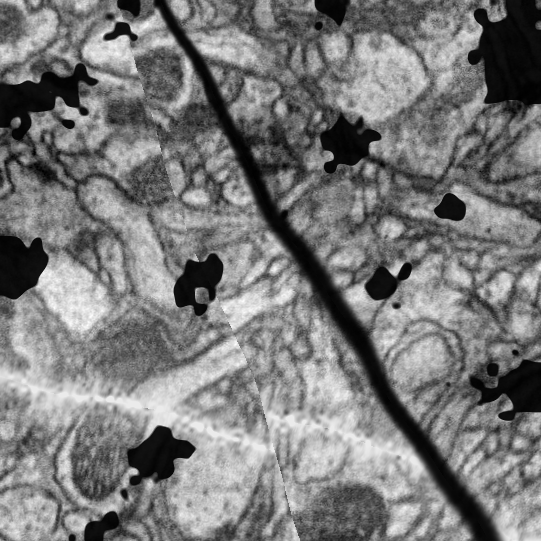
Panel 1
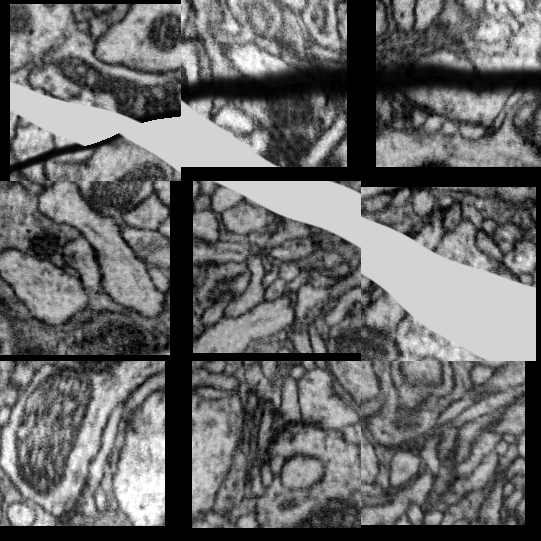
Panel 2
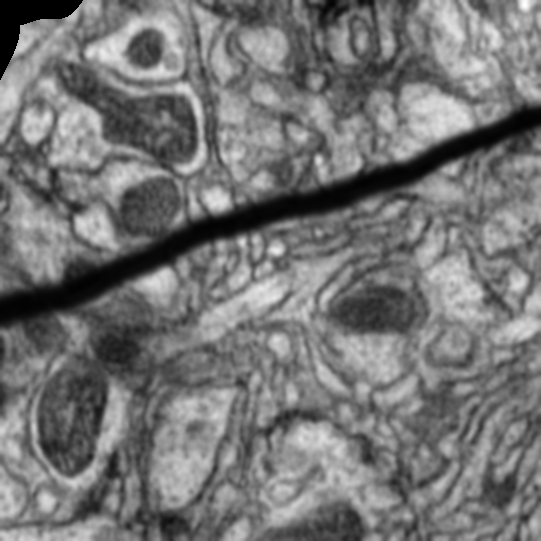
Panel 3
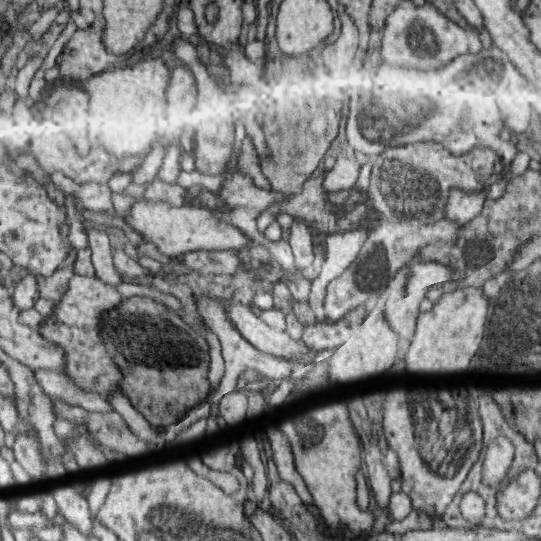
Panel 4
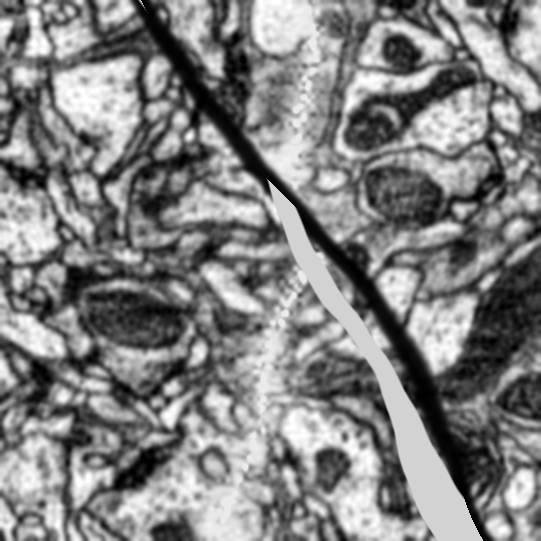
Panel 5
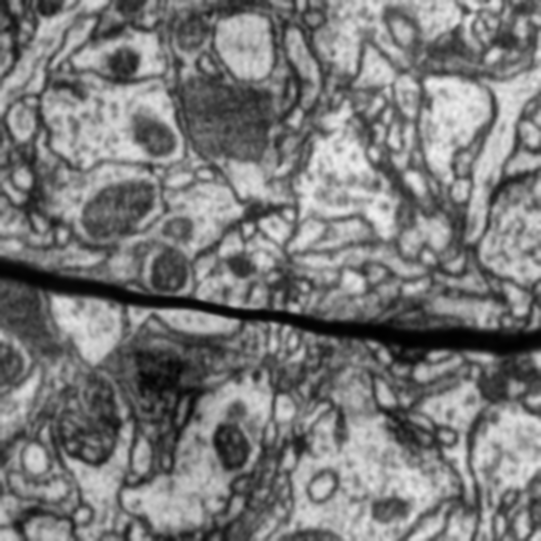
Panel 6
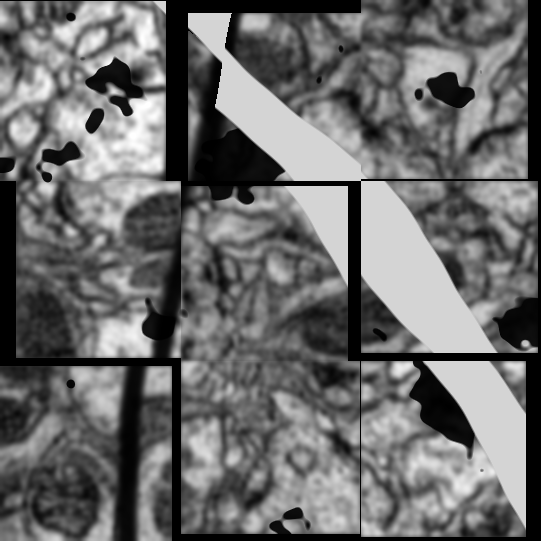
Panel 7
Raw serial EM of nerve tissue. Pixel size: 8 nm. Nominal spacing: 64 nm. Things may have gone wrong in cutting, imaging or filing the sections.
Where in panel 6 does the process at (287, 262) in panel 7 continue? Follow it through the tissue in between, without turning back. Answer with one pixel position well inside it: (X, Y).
(353, 282)

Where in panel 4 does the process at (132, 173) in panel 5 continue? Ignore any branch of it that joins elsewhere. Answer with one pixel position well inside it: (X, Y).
(121, 202)

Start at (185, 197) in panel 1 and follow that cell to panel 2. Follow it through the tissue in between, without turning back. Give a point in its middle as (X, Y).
(204, 224)

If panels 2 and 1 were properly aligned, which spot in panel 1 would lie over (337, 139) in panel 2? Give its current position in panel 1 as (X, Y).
(315, 184)

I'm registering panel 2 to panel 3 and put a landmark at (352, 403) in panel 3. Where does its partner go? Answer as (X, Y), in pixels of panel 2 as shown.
(358, 414)

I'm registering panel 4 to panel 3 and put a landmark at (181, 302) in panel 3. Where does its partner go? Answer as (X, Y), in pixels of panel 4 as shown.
(336, 367)

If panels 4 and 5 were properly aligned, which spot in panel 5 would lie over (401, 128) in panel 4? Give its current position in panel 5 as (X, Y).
(392, 136)

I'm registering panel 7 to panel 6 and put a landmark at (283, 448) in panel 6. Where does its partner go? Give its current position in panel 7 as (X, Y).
(229, 497)

